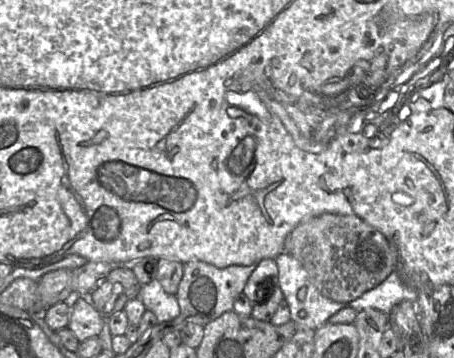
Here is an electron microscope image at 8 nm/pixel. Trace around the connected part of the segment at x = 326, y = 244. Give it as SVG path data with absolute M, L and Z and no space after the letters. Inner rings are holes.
M324 213L319 216L310 217L300 222L286 238L285 251L296 258L307 271L311 282L317 287L325 297L341 303L349 303L359 298L365 292L375 288L383 282L393 271L398 271L398 251L395 246L376 228L355 215L339 215L334 213Z

